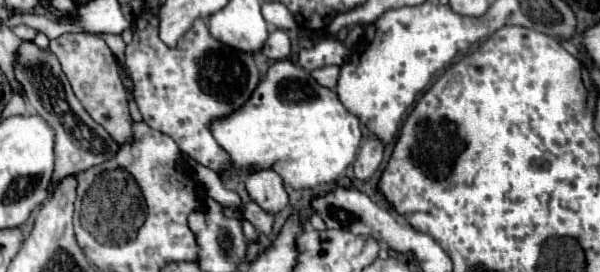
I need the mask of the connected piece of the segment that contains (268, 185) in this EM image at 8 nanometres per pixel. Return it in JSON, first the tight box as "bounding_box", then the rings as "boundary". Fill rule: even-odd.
{"bounding_box":[246,170,288,214],"boundary":[[[258,170],[246,176],[246,190],[250,198],[268,214],[278,214],[288,204],[282,178],[272,170]]]}

